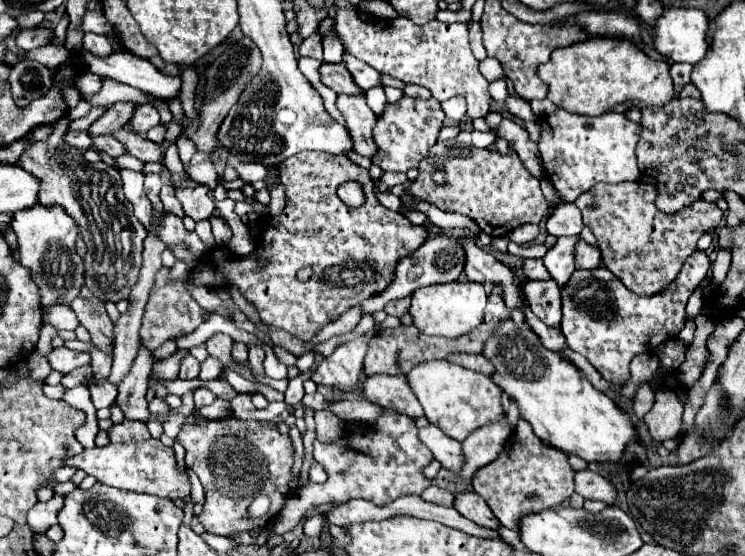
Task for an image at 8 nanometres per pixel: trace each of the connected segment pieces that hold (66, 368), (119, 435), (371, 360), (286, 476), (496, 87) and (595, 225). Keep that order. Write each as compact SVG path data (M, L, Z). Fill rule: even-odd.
M58 347L58 349L52 349L48 353L48 363L54 371L60 371L60 373L66 375L66 373L70 373L70 371L82 367L82 365L88 365L90 363L90 353Z
M122 421L108 429L110 443L130 443L150 439L150 433L142 421Z
M494 287L494 291L488 297L488 305L484 311L484 321L470 331L468 335L456 337L456 339L446 339L446 337L428 337L416 331L414 325L400 325L396 329L384 329L378 335L374 335L368 343L368 353L364 357L364 373L372 375L372 373L388 373L388 375L406 375L412 367L416 367L422 361L432 361L432 359L446 359L450 353L456 351L464 351L464 353L482 353L482 345L488 339L488 335L492 335L492 331L496 329L496 323L502 319L508 319L510 311L504 305L502 299L502 291L500 287Z
M236 415L226 419L204 421L200 425L182 425L178 441L186 449L186 467L190 467L204 487L204 509L198 515L200 523L212 535L230 537L232 533L262 529L276 517L284 505L292 469L292 439L282 435L274 423L244 421ZM266 495L272 505L262 519L246 519L246 509L254 497Z
M492 81L488 87L488 91L494 101L504 101L508 97L508 89L506 89L504 81Z
M642 181L616 185L598 183L576 199L584 225L590 227L598 239L604 267L610 269L632 293L642 297L664 291L678 277L684 261L694 253L696 241L706 229L716 229L724 215L716 203L704 199L698 199L676 215L664 215L656 211L654 199L656 187Z

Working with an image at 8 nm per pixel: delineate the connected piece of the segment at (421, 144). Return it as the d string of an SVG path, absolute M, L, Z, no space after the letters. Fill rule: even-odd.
M402 97L396 103L388 103L384 107L384 113L378 117L372 139L376 143L376 155L372 157L372 163L378 165L382 171L408 171L412 167L418 167L418 163L428 155L428 149L436 143L438 133L442 129L444 111L436 99L412 99Z

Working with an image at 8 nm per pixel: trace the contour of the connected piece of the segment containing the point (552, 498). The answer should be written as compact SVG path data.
M518 421L518 427L508 437L502 453L488 465L480 467L472 477L474 491L484 497L494 517L516 531L516 521L532 511L542 511L548 507L562 505L574 493L574 469L568 465L566 453L556 447L540 443L532 427Z

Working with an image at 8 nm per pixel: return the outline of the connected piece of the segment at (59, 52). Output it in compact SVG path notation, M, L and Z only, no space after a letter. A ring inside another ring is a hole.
M48 44L42 48L26 52L24 59L36 60L49 68L56 68L64 63L69 55L70 51L65 46L57 47Z

